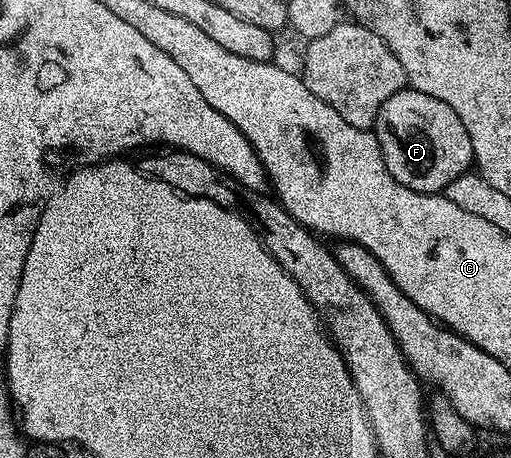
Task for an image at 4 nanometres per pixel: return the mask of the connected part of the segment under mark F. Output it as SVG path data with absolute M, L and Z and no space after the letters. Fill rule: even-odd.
M405 88L390 96L390 100L386 100L386 104L382 104L378 112L374 133L380 145L380 155L384 157L386 168L392 173L394 180L423 194L447 191L449 184L458 176L469 173L473 165L470 136L462 120L458 120L458 112L454 112L450 104L442 104L442 100L434 100L434 96L426 96L426 92Z

